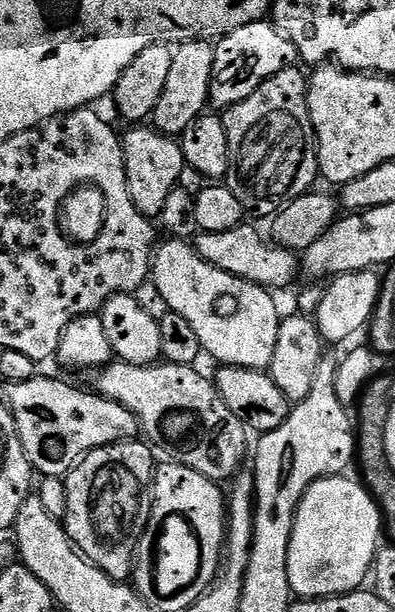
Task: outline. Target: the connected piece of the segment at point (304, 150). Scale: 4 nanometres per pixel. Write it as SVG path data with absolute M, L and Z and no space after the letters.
M285 67L277 71L249 99L230 106L226 110L223 125L227 128L231 162L227 168L225 184L228 189L241 199L244 210L255 213L268 213L274 215L283 208L287 202L297 199L302 193L308 192L311 185L320 176L319 151L315 144L315 129L311 125L311 116L307 110L307 82L299 67Z

